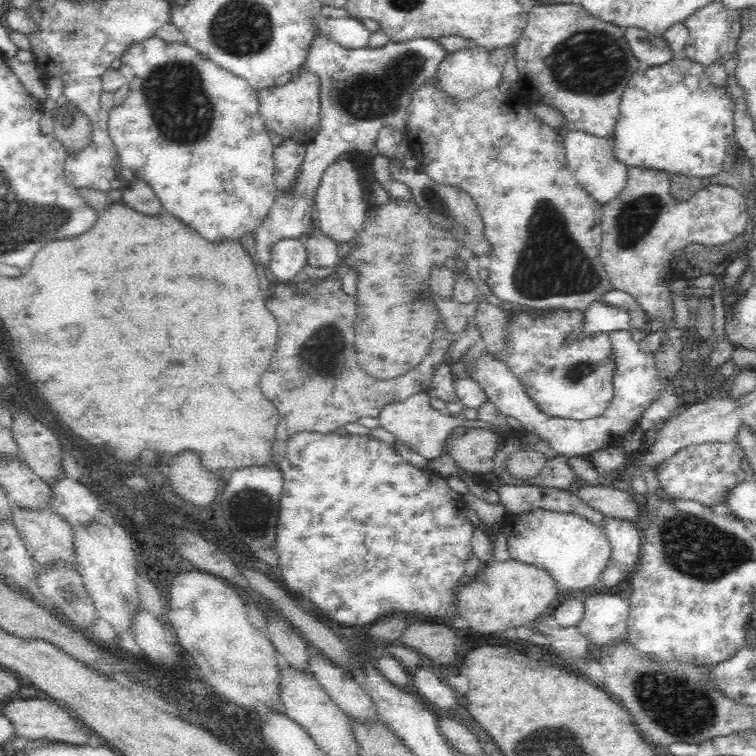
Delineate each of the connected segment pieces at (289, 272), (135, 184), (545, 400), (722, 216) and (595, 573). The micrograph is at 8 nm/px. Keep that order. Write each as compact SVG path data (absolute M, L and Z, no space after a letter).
M298 238L278 240L272 248L270 276L274 282L292 282L298 272L306 266L306 248Z
M136 176L134 180L126 182L126 186L120 190L122 190L122 200L120 200L122 204L126 204L138 212L144 212L144 214L164 212L162 200L154 194L152 186L144 178Z
M524 308L510 316L508 324L502 332L502 344L496 346L494 356L516 376L516 380L522 384L524 394L534 402L534 406L552 420L590 420L596 416L602 416L614 396L614 376L618 372L618 358L614 352L614 344L610 334L594 334L582 342L574 342L566 346L562 342L566 332L572 332L578 328L582 318L582 312L576 312L576 308Z
M630 168L624 190L616 198L602 202L602 232L600 260L610 274L608 278L614 288L630 294L646 308L650 318L662 322L660 348L652 356L658 374L666 382L666 348L672 352L668 368L672 370L670 376L674 382L682 370L682 360L688 360L688 356L682 354L686 350L682 336L684 330L676 328L674 300L668 288L674 278L674 268L678 266L676 258L690 244L704 244L706 248L712 248L730 244L738 236L746 236L746 232L750 232L748 204L734 188L720 184L710 184L688 200L676 200L670 194L668 174Z
M536 508L520 516L512 514L510 520L512 520L512 532L508 538L510 558L546 570L560 594L580 596L584 588L590 588L598 582L600 574L604 574L606 566L612 560L612 544L606 532L578 514Z

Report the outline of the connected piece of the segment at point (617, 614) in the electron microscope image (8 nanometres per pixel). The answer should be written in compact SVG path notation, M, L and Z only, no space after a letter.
M598 594L586 600L586 614L580 622L580 632L592 644L608 644L628 636L626 620L630 614L628 594Z

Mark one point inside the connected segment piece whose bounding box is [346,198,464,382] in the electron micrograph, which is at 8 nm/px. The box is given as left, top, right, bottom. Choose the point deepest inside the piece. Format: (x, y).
(393, 332)

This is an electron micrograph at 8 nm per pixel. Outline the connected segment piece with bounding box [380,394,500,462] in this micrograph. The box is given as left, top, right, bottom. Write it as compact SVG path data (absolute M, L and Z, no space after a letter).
M414 394L408 400L388 404L380 414L380 426L386 428L388 432L392 432L396 440L402 440L408 448L412 448L414 452L424 456L428 462L432 462L432 460L436 460L436 458L440 458L440 456L444 456L448 452L446 440L448 440L448 436L452 434L454 428L460 428L460 426L464 426L468 430L486 428L486 430L492 430L492 432L500 434L500 426L496 426L496 424L482 422L482 420L476 420L476 418L470 418L470 416L456 418L456 416L450 416L448 412L442 412L442 410L434 408L430 394Z

